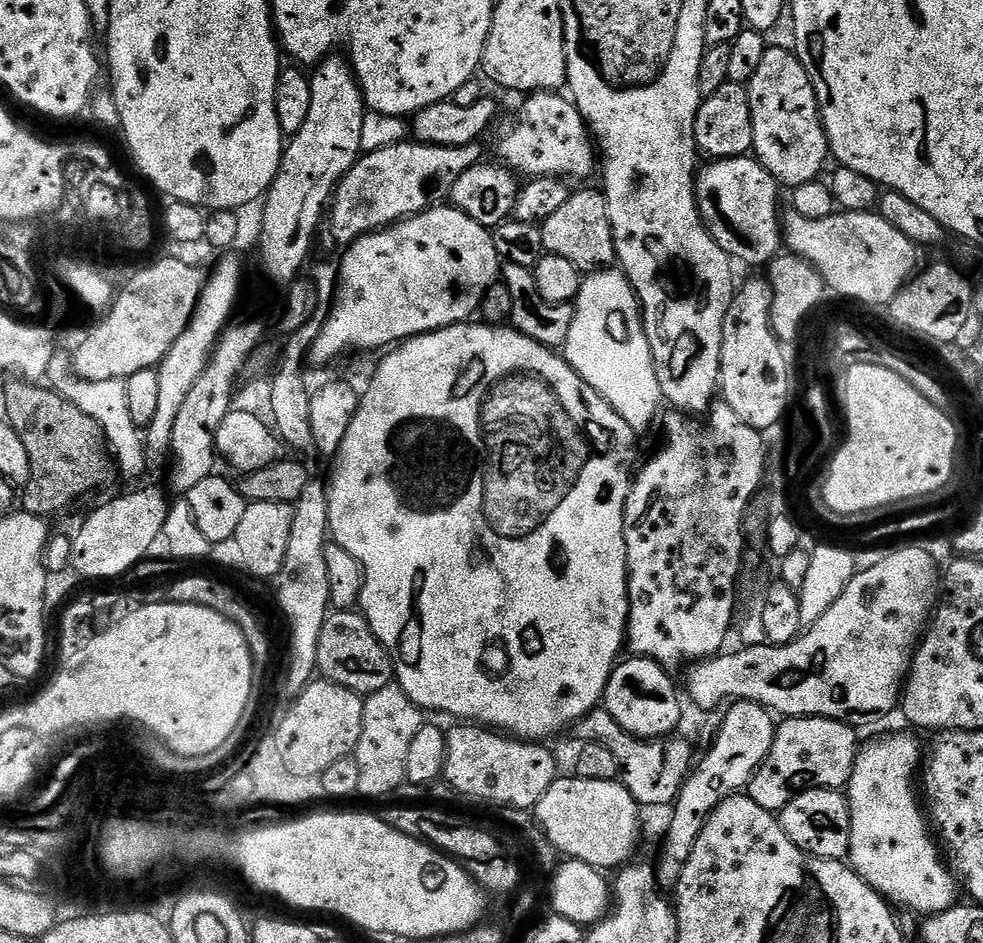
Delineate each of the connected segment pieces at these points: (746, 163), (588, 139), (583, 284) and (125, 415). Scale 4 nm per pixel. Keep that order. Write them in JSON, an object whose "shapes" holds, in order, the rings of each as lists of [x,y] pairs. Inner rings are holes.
{"shapes":[[[[751,155],[713,160],[699,169],[696,205],[706,230],[733,261],[766,266],[782,252],[781,185]]],[[[533,92],[525,99],[528,101],[525,102],[516,125],[501,138],[500,145],[496,148],[500,155],[499,163],[503,167],[524,178],[559,176],[569,181],[584,180],[595,168],[597,171],[598,152],[588,126],[575,103],[567,95],[560,95],[564,94]]],[[[605,268],[603,272],[594,272],[581,279],[574,307],[574,322],[570,326],[568,343],[562,349],[568,365],[598,390],[600,397],[632,427],[633,432],[643,434],[655,422],[662,397],[636,291],[623,271]]],[[[58,350],[47,366],[45,381],[53,391],[74,402],[83,413],[89,414],[100,424],[113,454],[115,467],[126,478],[136,478],[147,469],[147,452],[144,448],[144,438],[133,419],[130,418],[129,406],[126,405],[126,392],[123,381],[90,382],[80,378],[71,370],[71,355]]]]}

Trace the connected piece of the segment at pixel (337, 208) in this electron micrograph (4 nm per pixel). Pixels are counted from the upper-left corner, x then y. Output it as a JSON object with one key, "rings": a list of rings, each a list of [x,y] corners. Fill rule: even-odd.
{"rings":[[[405,142],[361,155],[356,165],[341,178],[336,186],[330,201],[330,211],[326,216],[326,232],[328,228],[329,234],[341,246],[347,246],[368,232],[379,232],[381,228],[387,228],[398,220],[407,220],[410,216],[416,216],[428,208],[439,205],[443,201],[440,199],[443,196],[445,199],[451,193],[454,182],[458,182],[458,178],[466,174],[466,170],[470,170],[475,164],[485,159],[480,147],[479,143],[466,146],[434,146],[419,142]]]}

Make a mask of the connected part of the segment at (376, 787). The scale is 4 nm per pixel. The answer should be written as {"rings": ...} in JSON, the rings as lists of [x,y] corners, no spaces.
{"rings":[[[393,682],[366,697],[362,714],[362,738],[358,738],[354,758],[358,762],[359,795],[388,796],[406,780],[406,757],[414,734],[424,727],[425,713]]]}

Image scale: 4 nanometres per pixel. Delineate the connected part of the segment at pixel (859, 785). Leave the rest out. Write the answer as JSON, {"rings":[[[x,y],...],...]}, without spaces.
{"rings":[[[904,732],[859,745],[846,789],[850,806],[847,863],[889,905],[921,912],[921,917],[927,918],[957,906],[958,881],[942,855],[929,817],[918,799],[921,768],[922,744],[920,748],[919,742]]]}

